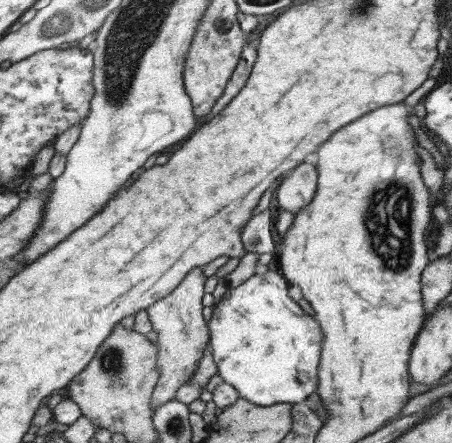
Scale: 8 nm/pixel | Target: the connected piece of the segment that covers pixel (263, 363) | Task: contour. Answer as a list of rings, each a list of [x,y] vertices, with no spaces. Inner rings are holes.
[[[276,267],[266,272],[266,274],[255,274],[250,276],[246,281],[242,282],[234,289],[229,289],[222,296],[222,299],[214,304],[212,317],[207,320],[207,327],[211,332],[210,344],[212,347],[212,354],[214,362],[218,368],[217,374],[223,378],[223,382],[231,384],[238,392],[239,395],[258,406],[272,406],[280,403],[299,403],[306,401],[308,396],[315,392],[316,384],[318,385],[318,367],[320,364],[320,353],[322,341],[324,340],[323,332],[319,323],[315,320],[313,315],[306,314],[301,306],[298,305],[293,299],[288,296],[288,288],[290,284],[285,279]]]

